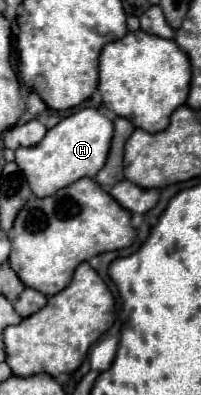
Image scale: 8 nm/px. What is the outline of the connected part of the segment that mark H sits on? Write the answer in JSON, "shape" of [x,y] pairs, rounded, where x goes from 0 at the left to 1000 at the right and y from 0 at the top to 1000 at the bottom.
{"shape":[[[428,271],[259,322],[199,367],[90,377],[80,413],[119,433],[159,489],[179,499],[249,499],[408,448],[468,448],[527,413],[557,332],[567,322],[547,301],[527,301],[488,276]]]}

